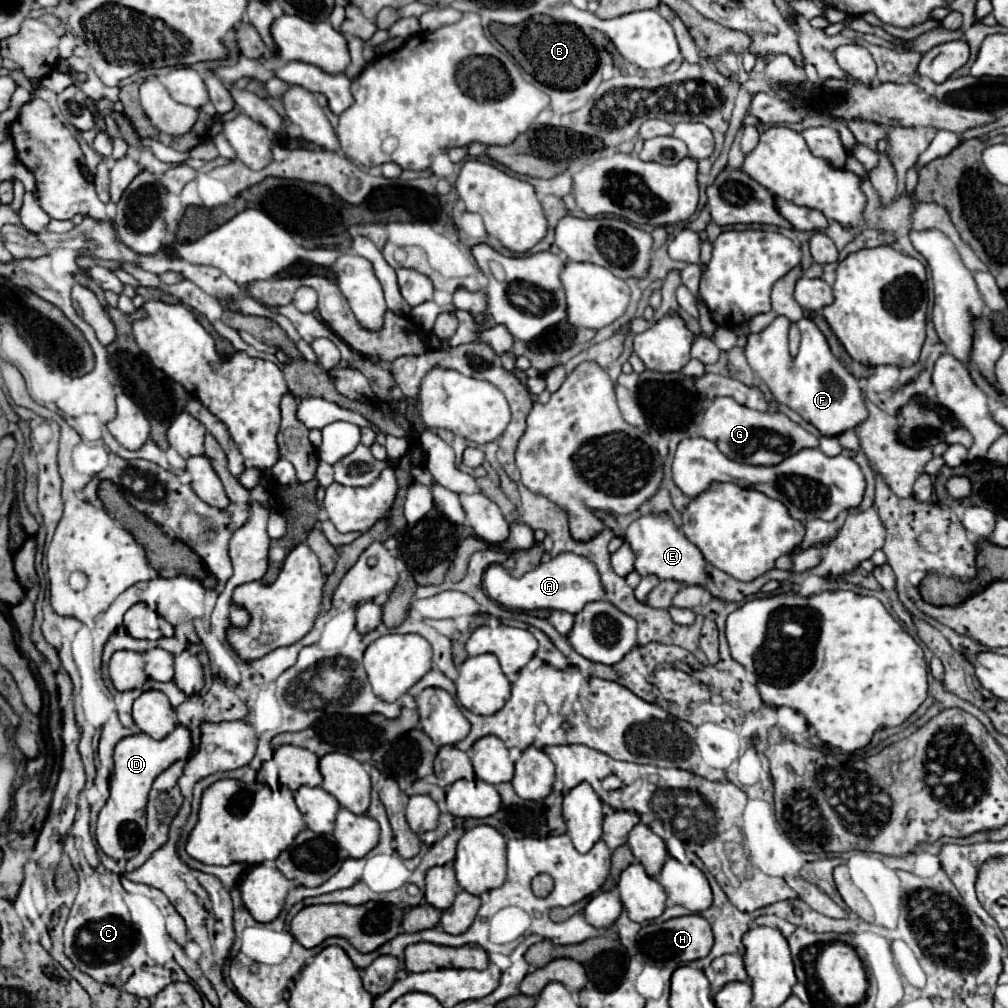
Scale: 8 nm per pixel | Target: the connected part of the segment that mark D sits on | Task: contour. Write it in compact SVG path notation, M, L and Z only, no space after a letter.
M177 725L165 739L155 741L147 733L137 733L121 739L115 747L115 769L109 779L111 797L99 813L97 821L97 843L99 847L113 857L115 861L127 861L139 853L145 835L145 803L149 789L157 775L161 775L169 765L179 759L187 759L191 751L191 731L183 725Z

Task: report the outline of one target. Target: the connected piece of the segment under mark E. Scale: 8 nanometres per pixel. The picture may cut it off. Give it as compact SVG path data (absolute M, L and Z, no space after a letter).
M645 513L633 519L625 533L631 549L635 551L635 571L639 575L657 575L659 579L675 579L687 585L703 585L707 565L703 553L679 531L669 513Z

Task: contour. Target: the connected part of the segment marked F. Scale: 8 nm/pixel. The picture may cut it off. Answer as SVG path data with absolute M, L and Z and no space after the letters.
M777 317L763 333L749 335L745 349L751 369L763 379L781 405L797 411L807 423L815 425L821 435L833 437L861 425L867 419L867 407L863 403L859 381L833 357L825 335L805 317L799 321L801 347L797 359L793 359L787 339L789 327L791 321L787 317Z

